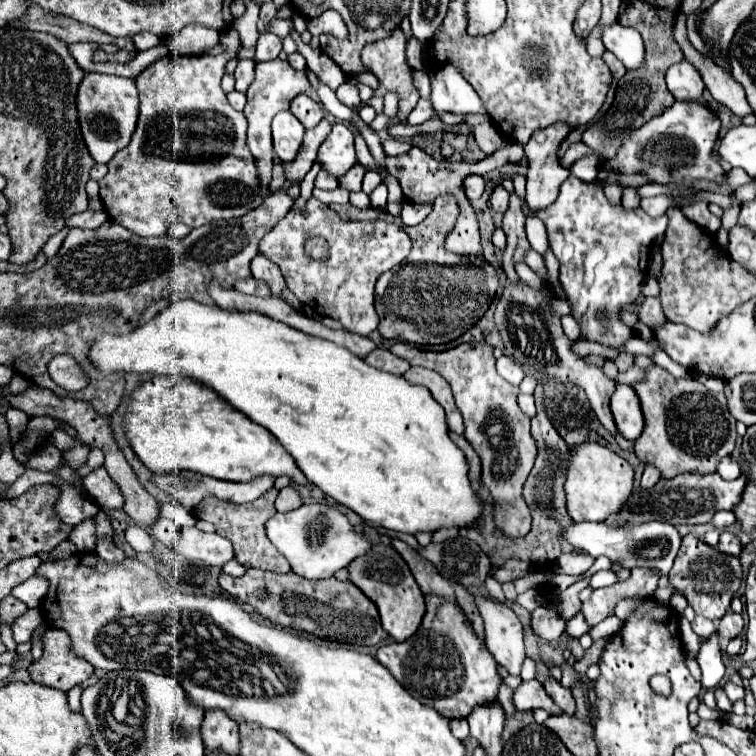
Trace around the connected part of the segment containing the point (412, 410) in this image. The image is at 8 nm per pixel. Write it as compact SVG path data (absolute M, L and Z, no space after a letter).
M179 300L131 334L101 334L91 346L89 358L103 374L179 374L207 384L253 422L263 424L295 458L309 482L337 504L357 512L365 522L415 536L417 532L437 532L449 526L471 526L481 516L483 500L471 488L465 454L449 438L445 410L431 392L425 386L407 382L403 376L367 366L365 360L327 340L303 334L261 314L229 312L195 300Z

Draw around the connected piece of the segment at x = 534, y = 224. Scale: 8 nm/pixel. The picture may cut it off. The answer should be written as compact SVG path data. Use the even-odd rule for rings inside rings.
M537 216L527 218L527 222L525 222L525 232L527 232L527 238L529 238L529 242L531 242L531 248L537 250L539 254L543 254L543 252L549 248L547 230L545 230L543 222L541 222Z

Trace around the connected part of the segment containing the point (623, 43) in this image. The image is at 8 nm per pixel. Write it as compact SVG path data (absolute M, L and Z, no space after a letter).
M613 24L603 30L603 44L613 52L627 70L637 70L645 62L643 38L637 30Z

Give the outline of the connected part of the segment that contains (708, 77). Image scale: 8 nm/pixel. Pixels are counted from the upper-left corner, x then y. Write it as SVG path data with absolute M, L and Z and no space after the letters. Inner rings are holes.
M682 13L677 15L673 36L677 40L684 57L701 72L703 82L705 82L707 90L711 92L711 96L719 104L727 106L733 114L737 114L741 118L747 116L747 114L753 114L751 106L745 100L743 86L739 82L735 82L735 78L729 72L725 72L723 68L719 68L717 64L713 64L713 60L705 57L692 46L687 37L685 19Z

